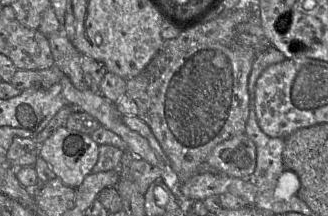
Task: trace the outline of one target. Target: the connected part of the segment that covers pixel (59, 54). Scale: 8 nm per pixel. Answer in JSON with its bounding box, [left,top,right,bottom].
[48,30,87,90]

